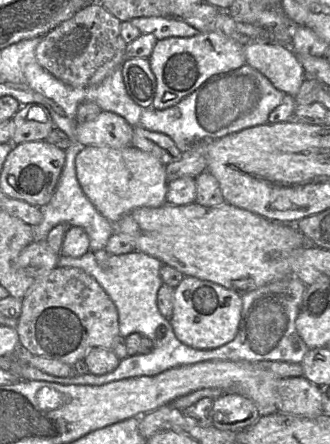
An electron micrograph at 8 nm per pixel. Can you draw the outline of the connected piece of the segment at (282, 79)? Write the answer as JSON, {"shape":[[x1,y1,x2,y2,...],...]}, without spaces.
{"shape":[[253,43,245,46,246,64,258,70,285,95,295,96,306,80,297,55,286,45]]}

